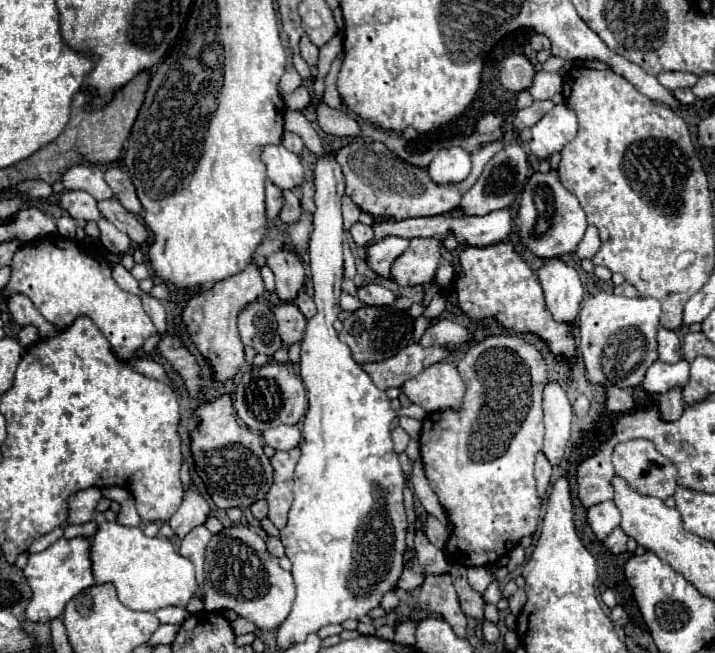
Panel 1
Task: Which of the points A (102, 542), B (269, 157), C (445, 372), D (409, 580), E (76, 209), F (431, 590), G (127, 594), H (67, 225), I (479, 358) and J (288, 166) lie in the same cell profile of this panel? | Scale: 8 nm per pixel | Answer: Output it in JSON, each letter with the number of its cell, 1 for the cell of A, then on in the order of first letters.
{"A":1,"B":2,"C":3,"D":4,"E":5,"F":6,"G":1,"H":7,"I":8,"J":2}

